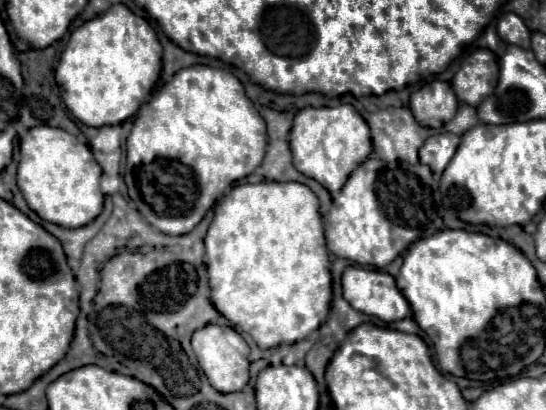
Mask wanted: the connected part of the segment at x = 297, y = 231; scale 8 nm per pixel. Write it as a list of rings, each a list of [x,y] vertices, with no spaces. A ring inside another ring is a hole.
[[[258,182],[230,188],[206,234],[212,304],[262,348],[294,344],[316,332],[330,312],[332,276],[316,194],[300,182]]]

